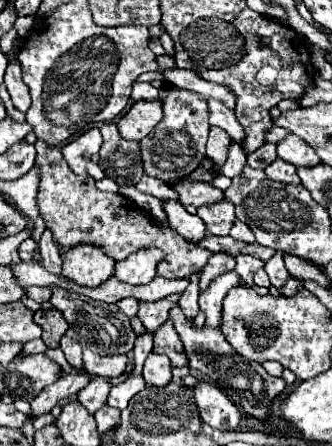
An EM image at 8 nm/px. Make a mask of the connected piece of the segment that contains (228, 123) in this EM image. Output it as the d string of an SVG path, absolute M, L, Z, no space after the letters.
M209 98L207 102L209 102L209 110L211 110L211 120L209 120L211 126L223 128L231 136L231 140L241 146L243 144L243 138L245 138L245 132L243 132L241 124L237 122L235 112L229 110L227 106L223 106L221 102L213 100L213 98Z

